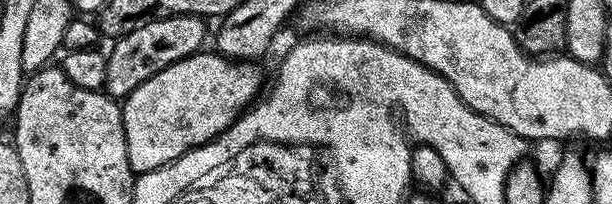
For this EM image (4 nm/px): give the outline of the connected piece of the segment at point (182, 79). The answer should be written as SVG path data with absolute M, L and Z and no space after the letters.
M198 53L183 61L175 61L175 65L167 65L163 73L155 73L155 77L143 81L143 85L125 96L121 116L127 137L127 157L131 169L137 175L159 169L175 161L183 153L210 143L216 135L226 131L240 115L244 115L250 104L262 94L261 71L256 62L234 61L216 53L205 54Z

